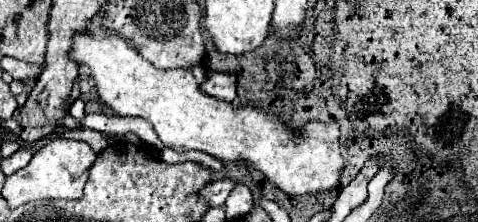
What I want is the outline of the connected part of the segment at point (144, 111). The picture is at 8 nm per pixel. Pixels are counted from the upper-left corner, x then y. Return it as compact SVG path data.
M87 31L73 33L69 59L91 69L101 103L109 107L111 113L151 121L165 147L179 153L197 149L223 161L245 161L289 195L327 191L337 185L343 169L337 123L307 123L303 133L293 133L265 111L255 107L239 109L205 95L191 71L161 71L153 67L119 35L95 37Z

